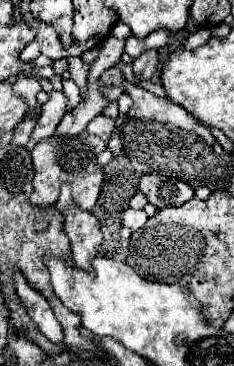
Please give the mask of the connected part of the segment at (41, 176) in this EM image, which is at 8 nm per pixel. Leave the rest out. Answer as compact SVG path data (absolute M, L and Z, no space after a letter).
M55 133L51 139L47 141L39 141L33 151L33 169L35 169L35 177L33 177L33 195L29 197L29 201L33 205L39 207L47 207L47 205L55 205L57 197L59 197L59 187L63 183L71 185L71 193L73 193L73 201L81 207L91 211L97 203L97 197L101 193L103 187L103 179L105 179L105 171L103 167L97 163L97 153L93 153L79 137L65 137Z

